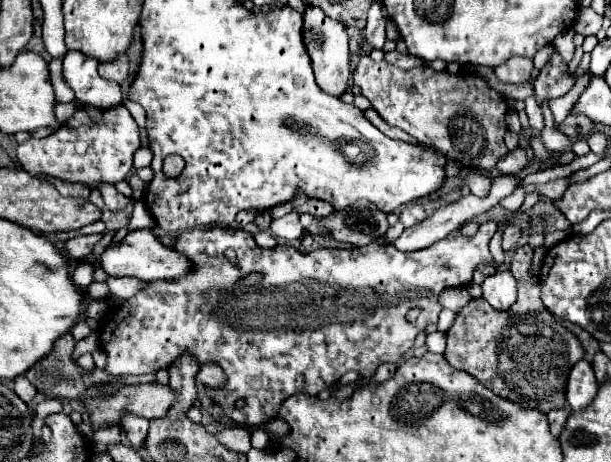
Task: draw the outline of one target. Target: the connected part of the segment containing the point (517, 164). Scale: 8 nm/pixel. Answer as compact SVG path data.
M515 149L515 151L509 151L505 157L501 157L497 161L497 171L503 173L503 175L509 175L509 173L521 173L525 167L527 167L527 155L525 155L525 149Z

